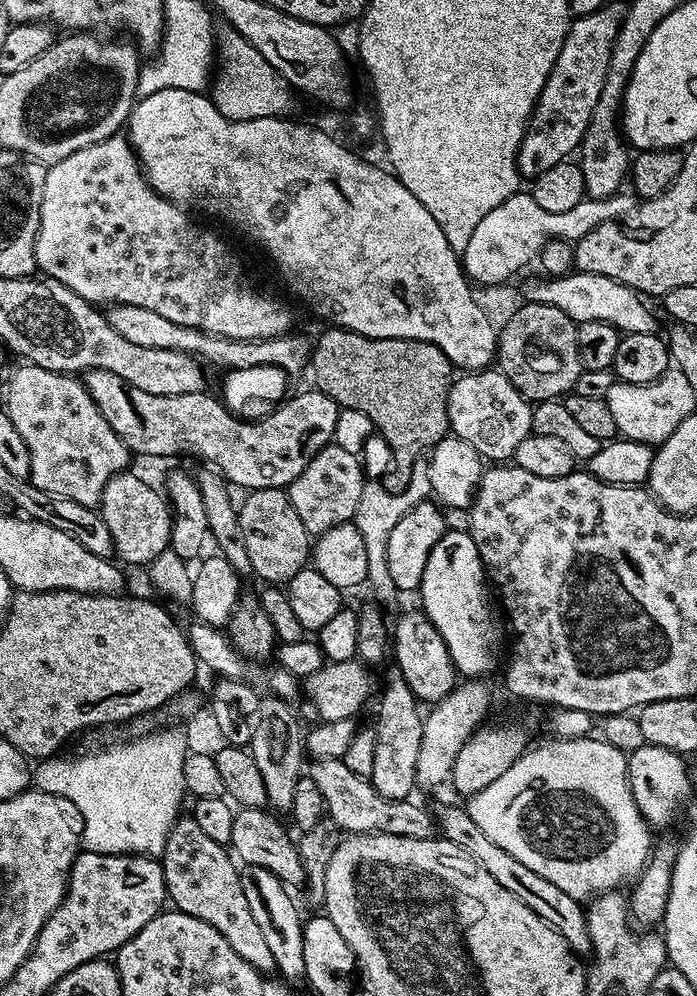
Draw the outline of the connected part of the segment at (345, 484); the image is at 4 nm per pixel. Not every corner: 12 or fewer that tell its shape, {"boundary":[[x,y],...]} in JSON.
{"boundary":[[330,443],[286,491],[309,537],[354,520],[361,457]]}

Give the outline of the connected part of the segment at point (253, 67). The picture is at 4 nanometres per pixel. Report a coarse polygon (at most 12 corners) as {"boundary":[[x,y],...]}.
{"boundary":[[240,34],[217,37],[210,90],[228,120],[286,116],[291,85]]}

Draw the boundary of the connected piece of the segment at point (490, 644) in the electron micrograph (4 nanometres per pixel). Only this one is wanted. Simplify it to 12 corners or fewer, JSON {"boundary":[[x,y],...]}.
{"boundary":[[446,530],[418,589],[464,678],[506,624],[471,532]]}

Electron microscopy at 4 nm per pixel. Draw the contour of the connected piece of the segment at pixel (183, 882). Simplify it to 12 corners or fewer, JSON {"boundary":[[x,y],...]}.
{"boundary":[[190,814],[162,863],[179,911],[210,922],[261,974],[270,946],[241,869]]}

